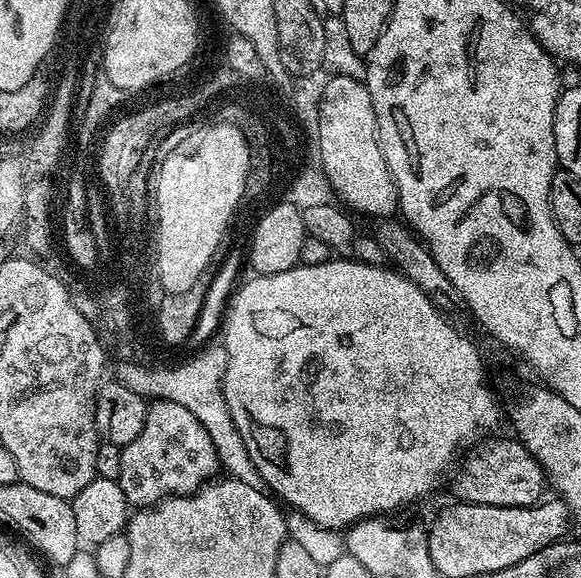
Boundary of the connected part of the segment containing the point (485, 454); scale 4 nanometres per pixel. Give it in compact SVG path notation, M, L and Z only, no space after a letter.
M509 439L490 440L487 444L475 443L465 453L466 461L465 456L461 461L462 473L454 480L454 492L458 495L455 497L461 503L528 508L543 499L542 491L548 488L546 471L542 469L538 459L518 443L517 439Z

